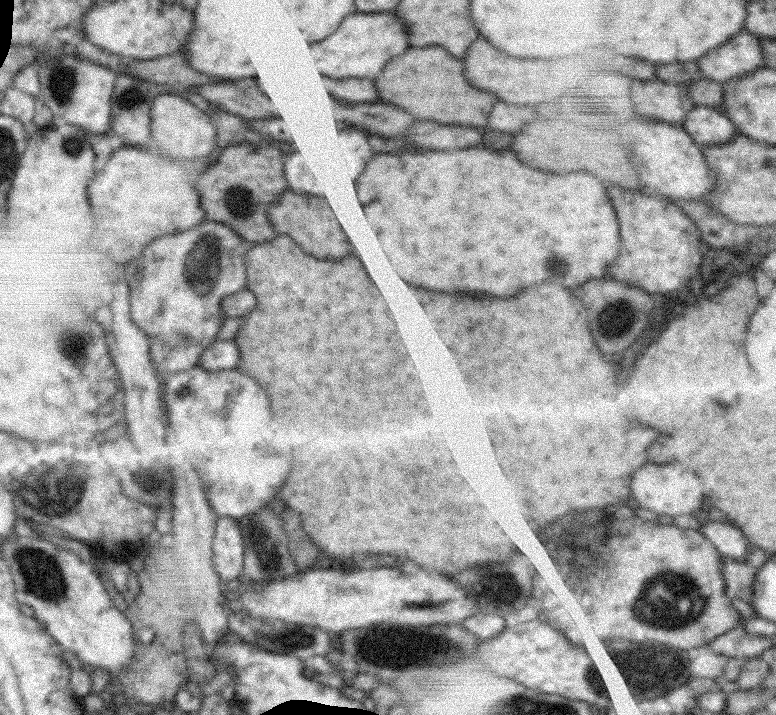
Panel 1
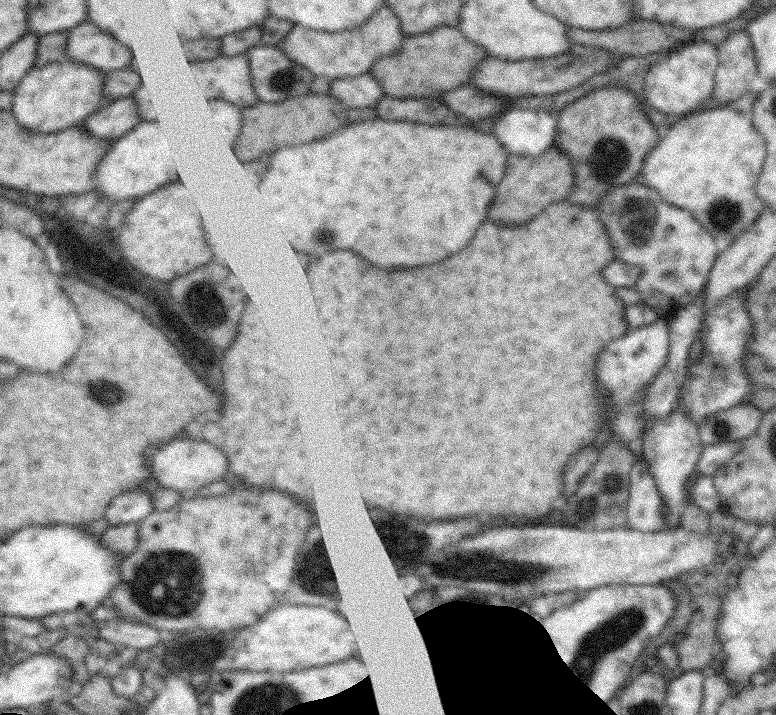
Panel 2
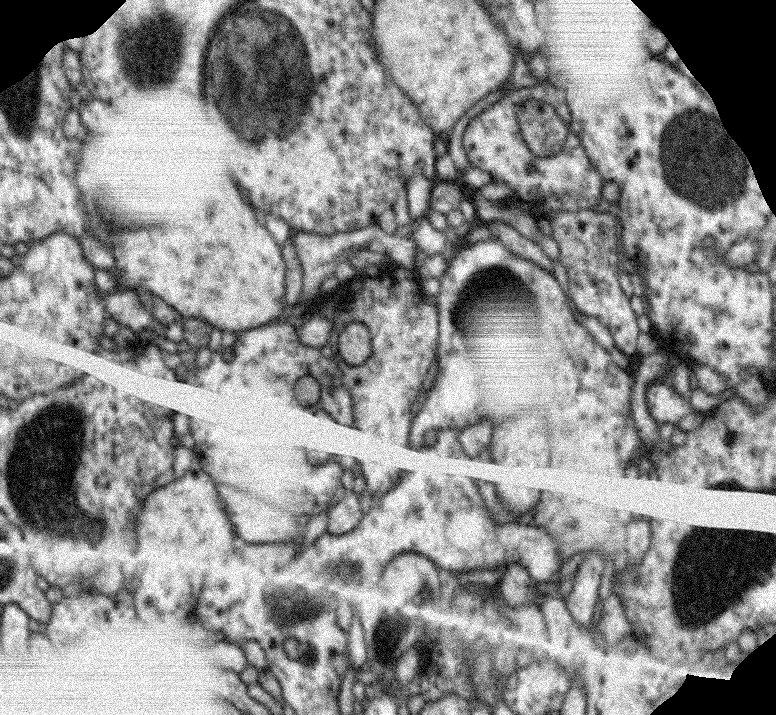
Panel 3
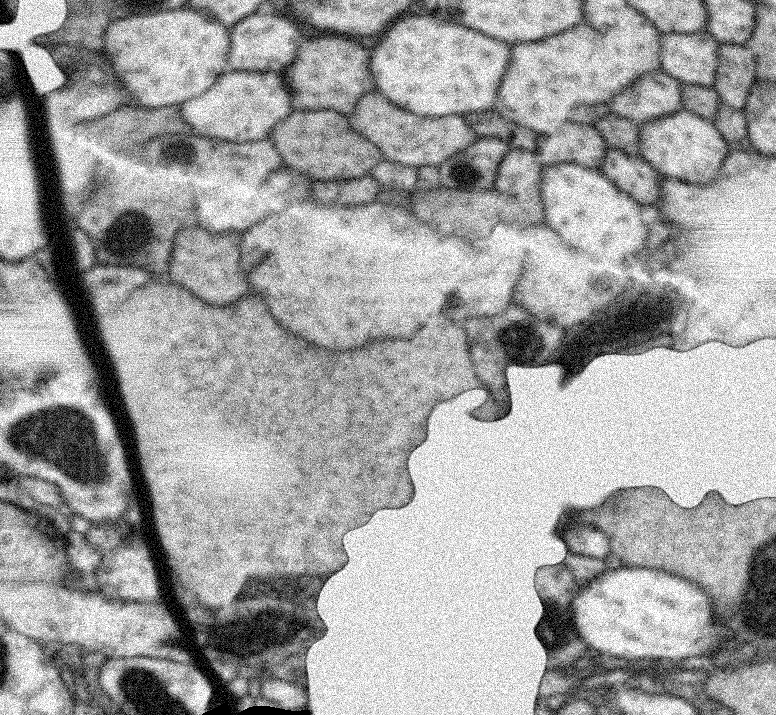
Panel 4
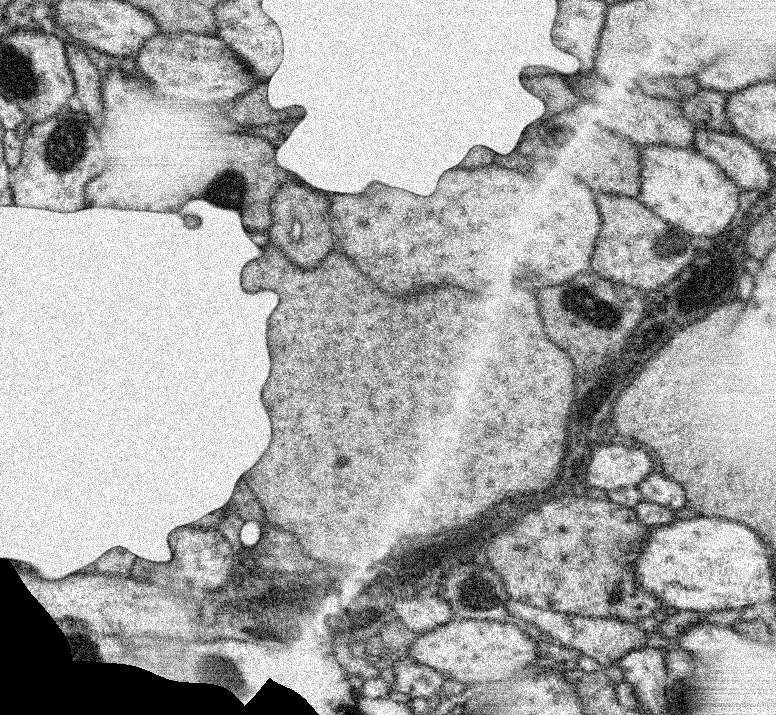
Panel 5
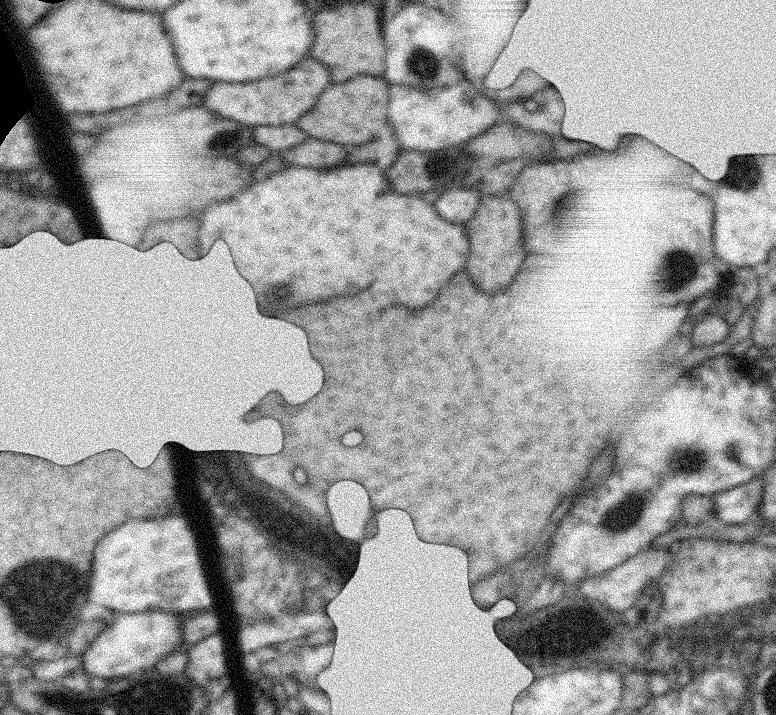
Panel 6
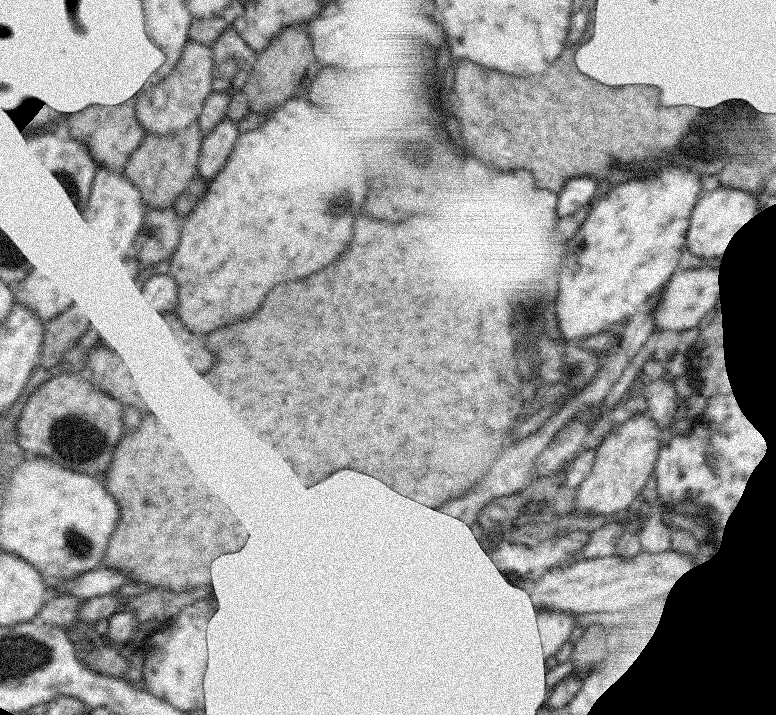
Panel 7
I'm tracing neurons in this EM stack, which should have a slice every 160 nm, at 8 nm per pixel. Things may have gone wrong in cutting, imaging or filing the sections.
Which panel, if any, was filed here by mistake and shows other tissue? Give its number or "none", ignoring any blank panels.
3

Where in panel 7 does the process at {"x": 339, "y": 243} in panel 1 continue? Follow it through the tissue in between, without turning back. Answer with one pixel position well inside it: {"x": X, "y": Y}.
{"x": 123, "y": 375}

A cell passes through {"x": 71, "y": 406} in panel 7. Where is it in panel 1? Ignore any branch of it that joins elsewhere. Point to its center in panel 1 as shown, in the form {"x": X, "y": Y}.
{"x": 234, "y": 192}

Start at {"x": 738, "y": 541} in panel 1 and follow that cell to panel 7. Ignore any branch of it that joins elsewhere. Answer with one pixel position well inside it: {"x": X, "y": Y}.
{"x": 580, "y": 190}

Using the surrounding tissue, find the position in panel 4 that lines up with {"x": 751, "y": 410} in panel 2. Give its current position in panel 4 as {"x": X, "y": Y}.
{"x": 30, "y": 480}

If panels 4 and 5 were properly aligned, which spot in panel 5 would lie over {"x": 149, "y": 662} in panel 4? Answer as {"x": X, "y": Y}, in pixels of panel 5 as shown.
{"x": 236, "y": 651}

